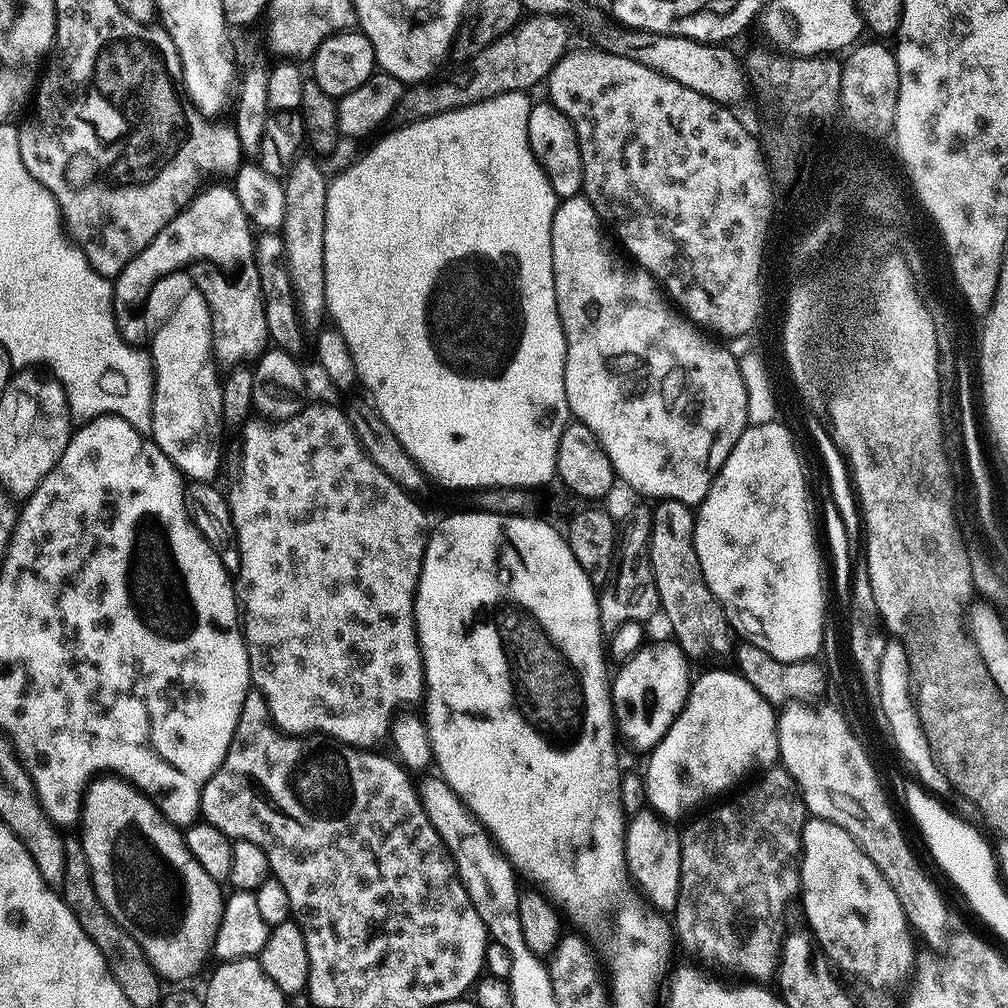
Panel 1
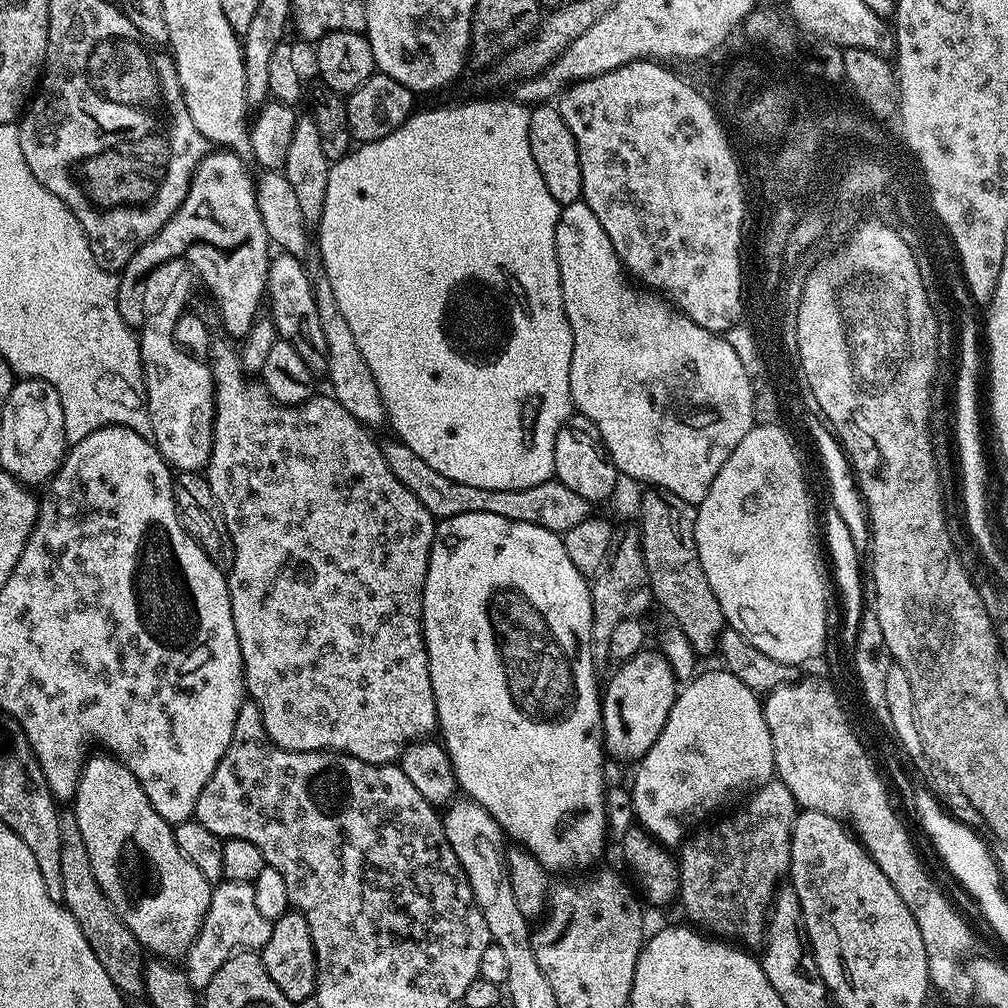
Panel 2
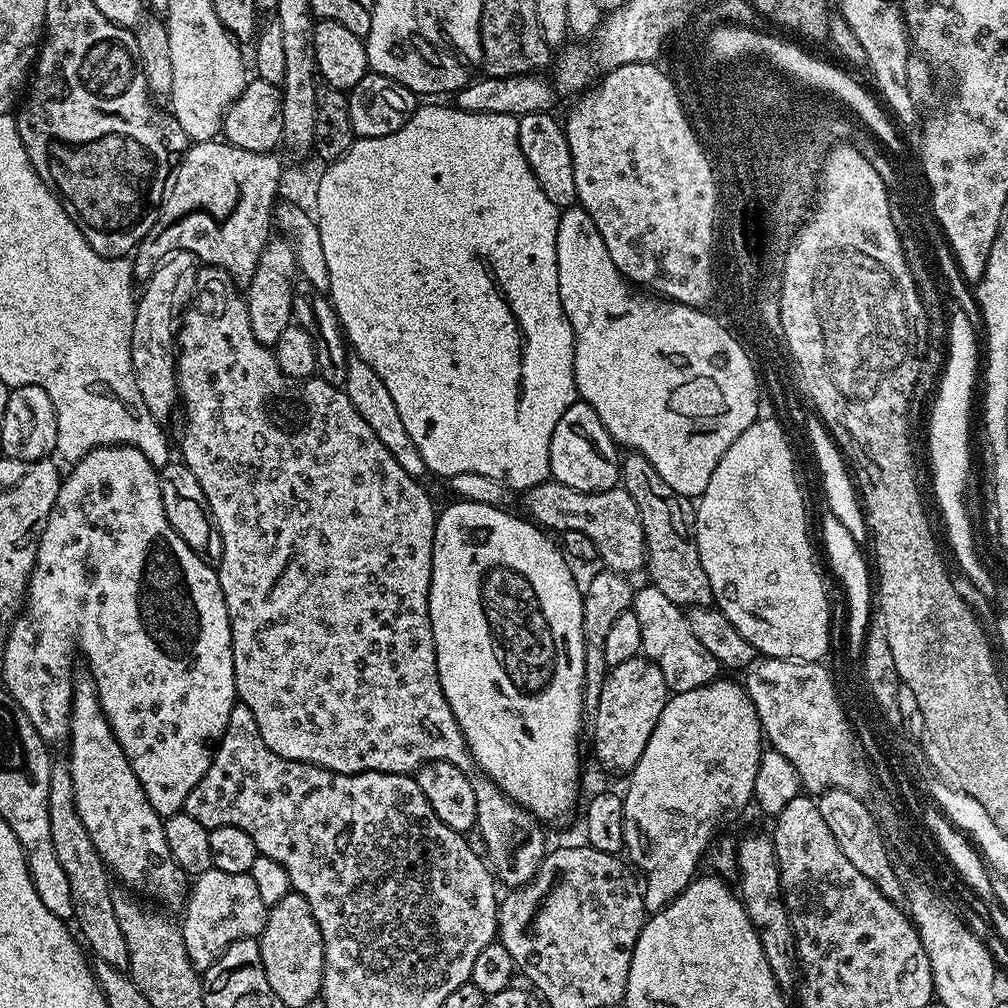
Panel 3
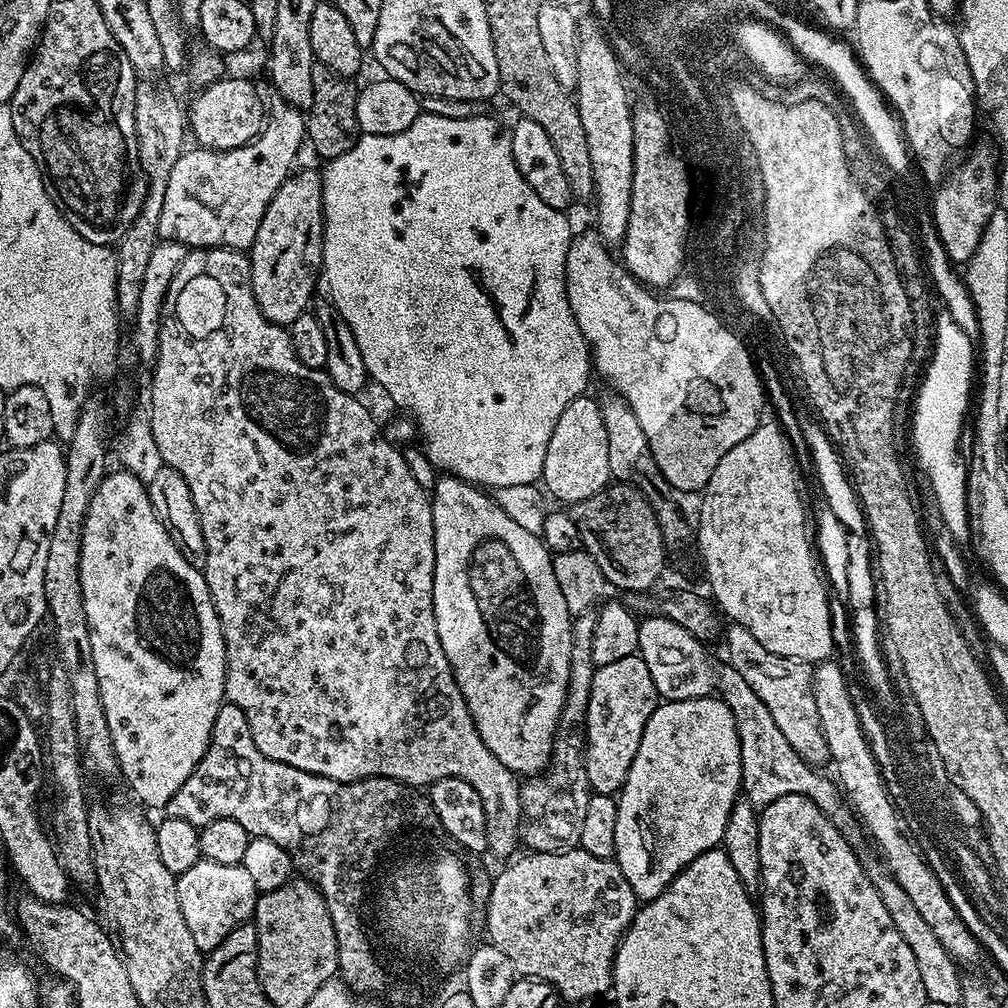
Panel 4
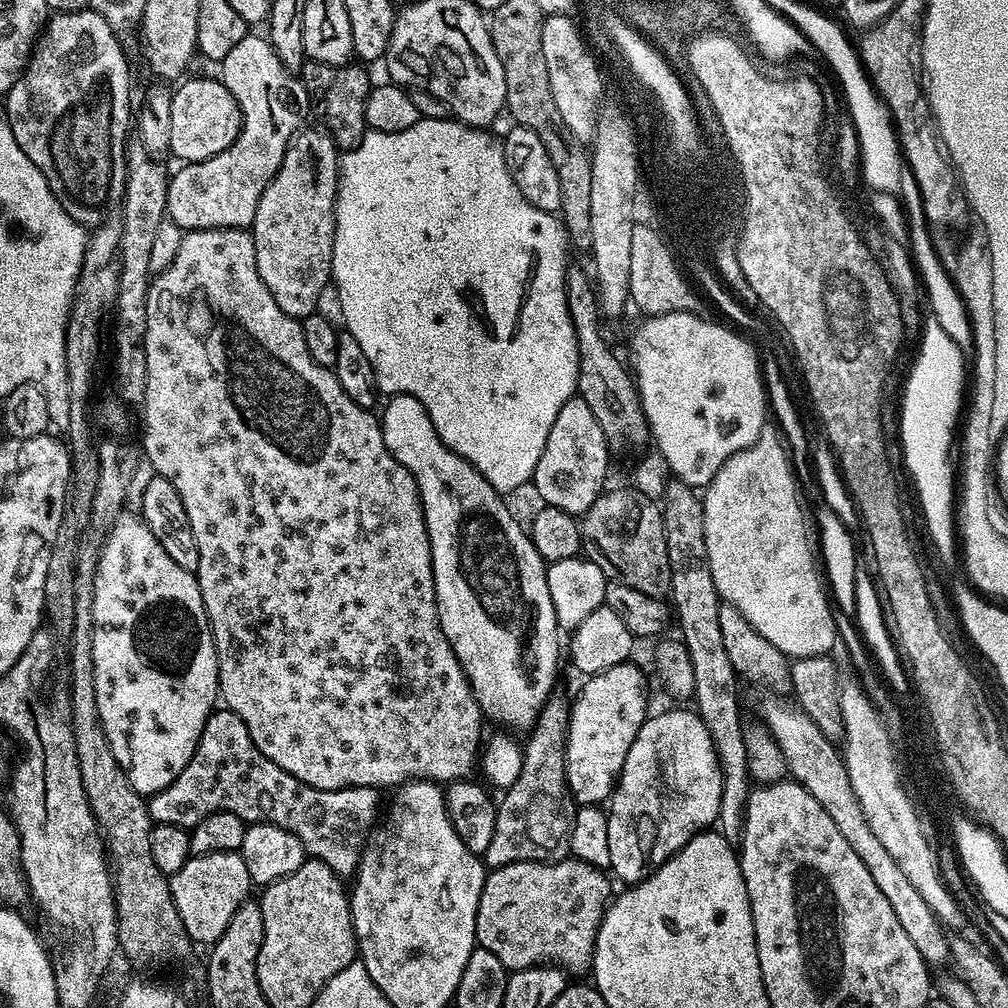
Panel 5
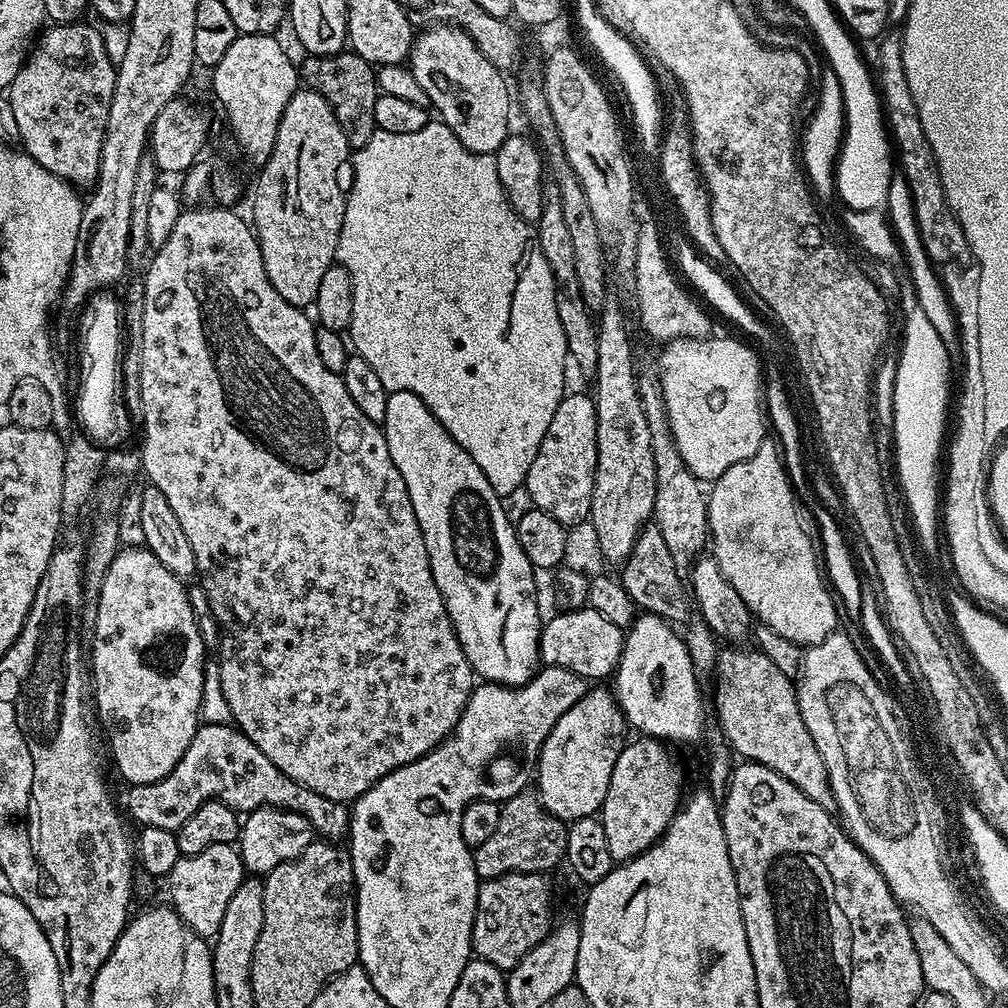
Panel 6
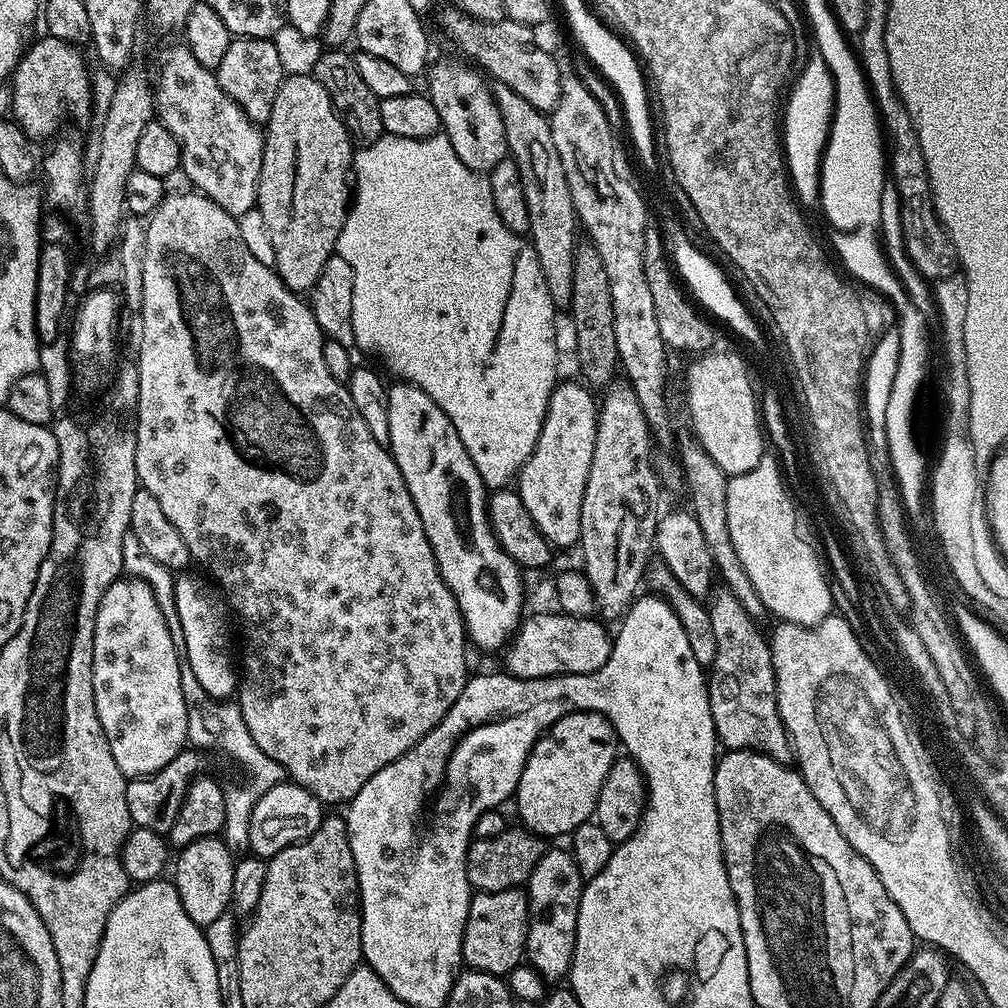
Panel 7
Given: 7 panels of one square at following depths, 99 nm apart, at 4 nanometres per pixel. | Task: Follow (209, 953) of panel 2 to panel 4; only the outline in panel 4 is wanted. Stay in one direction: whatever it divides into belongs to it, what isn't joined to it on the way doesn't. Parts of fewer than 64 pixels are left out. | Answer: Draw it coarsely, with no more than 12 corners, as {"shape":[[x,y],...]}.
{"shape":[[202,858],[176,877],[178,906],[198,950],[256,915],[243,864]]}

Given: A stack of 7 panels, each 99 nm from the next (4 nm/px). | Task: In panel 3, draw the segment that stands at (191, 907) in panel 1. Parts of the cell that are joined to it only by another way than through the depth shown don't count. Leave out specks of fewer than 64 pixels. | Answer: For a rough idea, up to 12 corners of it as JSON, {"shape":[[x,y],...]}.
{"shape":[[72,674],[66,763],[78,818],[127,891],[183,909],[166,846],[96,680]]}

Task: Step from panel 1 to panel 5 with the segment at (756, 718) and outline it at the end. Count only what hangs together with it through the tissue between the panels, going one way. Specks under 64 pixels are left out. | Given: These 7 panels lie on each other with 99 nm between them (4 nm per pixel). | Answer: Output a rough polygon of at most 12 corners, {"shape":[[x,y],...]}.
{"shape":[[694,710],[649,715],[607,805],[610,872],[639,884],[718,821]]}

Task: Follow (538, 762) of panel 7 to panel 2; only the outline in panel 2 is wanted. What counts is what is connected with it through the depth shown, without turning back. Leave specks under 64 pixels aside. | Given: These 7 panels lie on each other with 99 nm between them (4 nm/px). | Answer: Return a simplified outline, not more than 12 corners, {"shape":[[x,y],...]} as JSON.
{"shape":[[659,650],[602,688],[609,757],[635,765],[662,734],[678,681]]}

